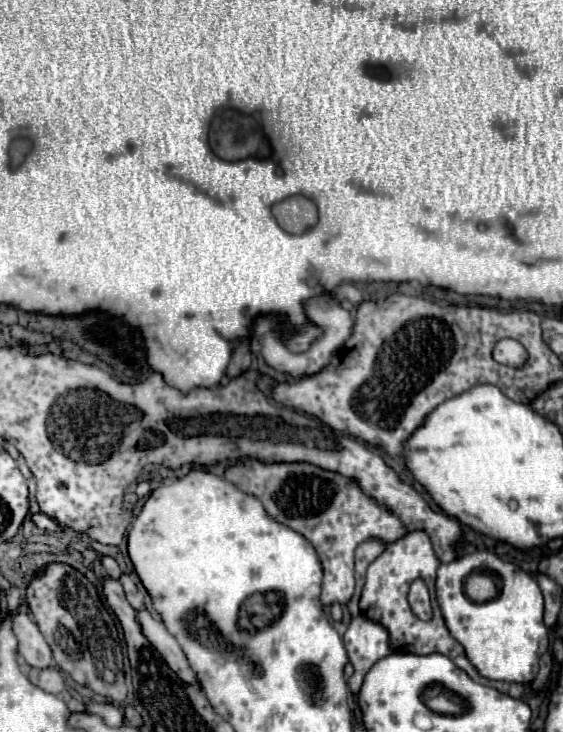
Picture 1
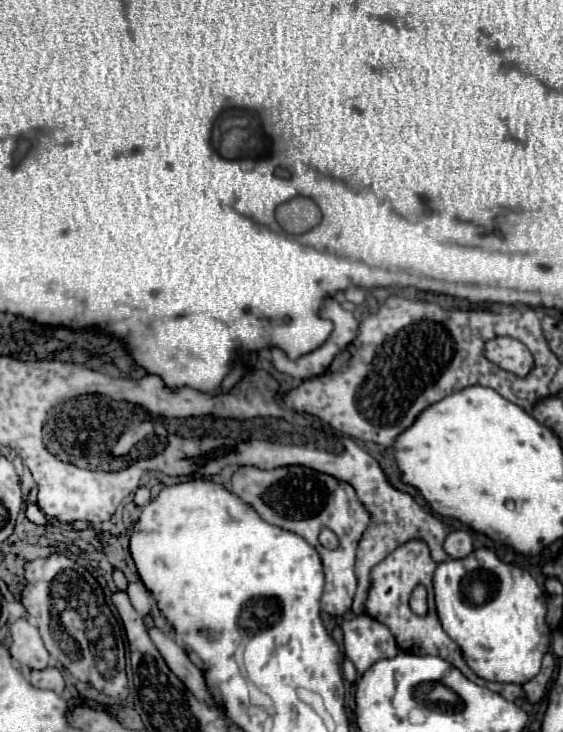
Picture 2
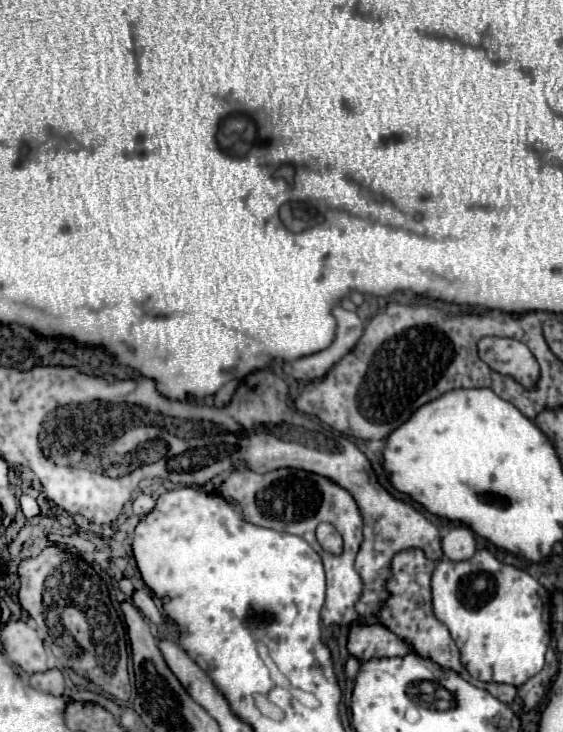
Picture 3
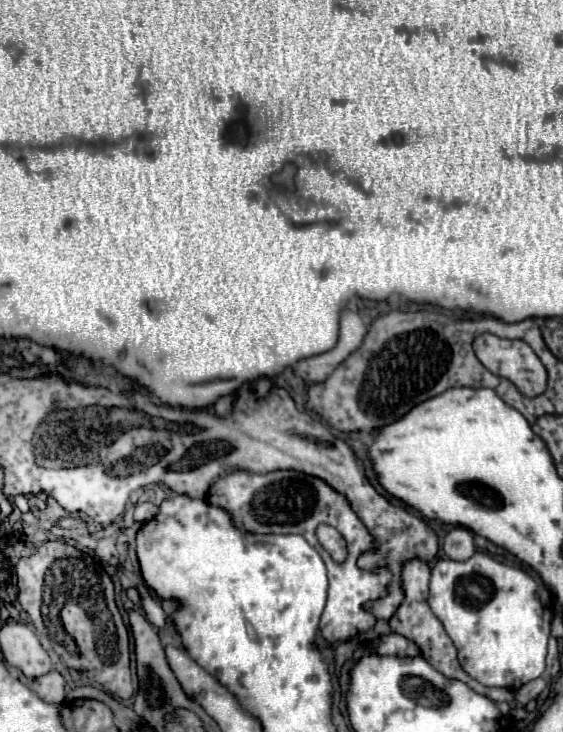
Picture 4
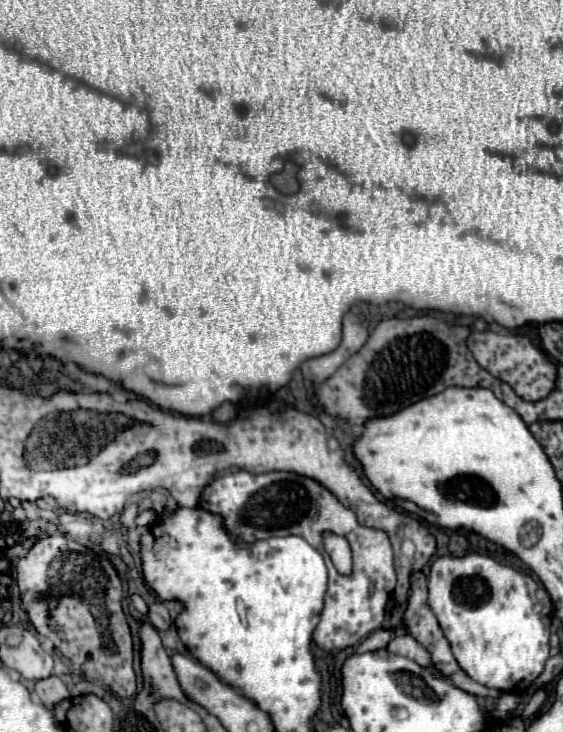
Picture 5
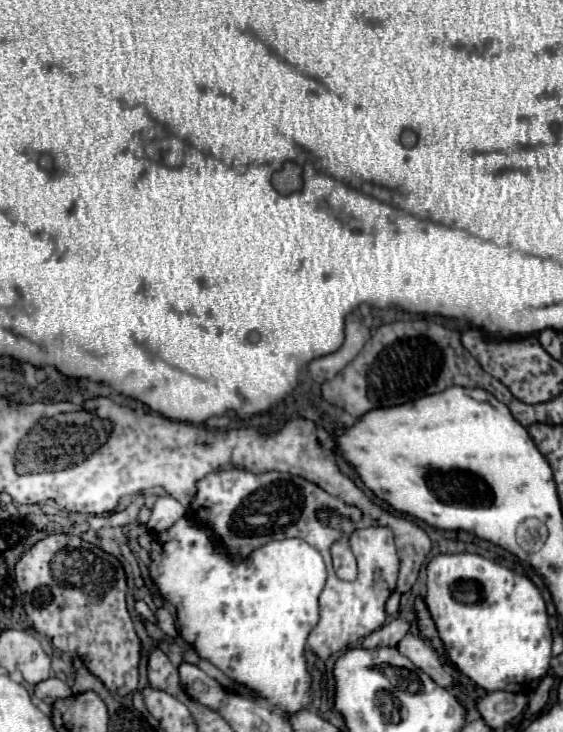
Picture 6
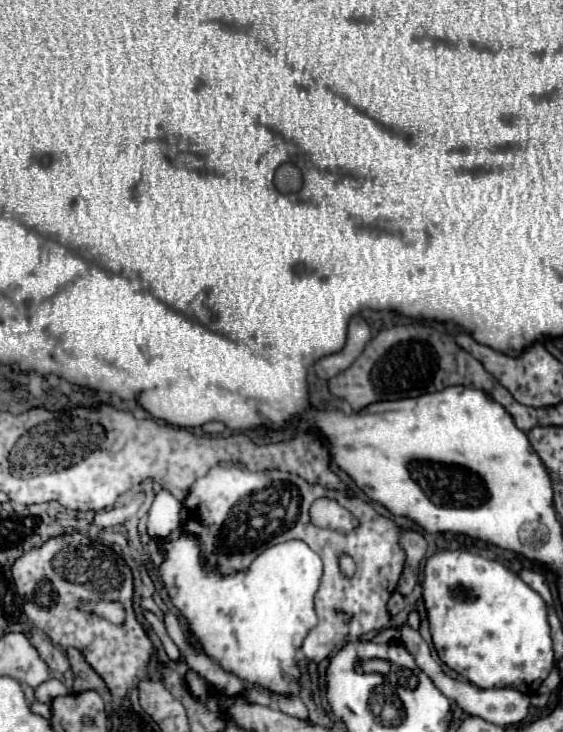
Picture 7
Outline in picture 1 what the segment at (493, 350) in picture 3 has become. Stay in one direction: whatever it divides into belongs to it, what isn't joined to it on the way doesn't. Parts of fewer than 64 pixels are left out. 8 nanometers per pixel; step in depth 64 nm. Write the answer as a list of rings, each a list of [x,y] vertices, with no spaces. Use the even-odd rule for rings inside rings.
[[[504,338],[496,344],[494,348],[494,358],[500,362],[500,364],[508,364],[508,366],[522,366],[528,358],[524,346],[516,340],[510,340],[510,338]]]

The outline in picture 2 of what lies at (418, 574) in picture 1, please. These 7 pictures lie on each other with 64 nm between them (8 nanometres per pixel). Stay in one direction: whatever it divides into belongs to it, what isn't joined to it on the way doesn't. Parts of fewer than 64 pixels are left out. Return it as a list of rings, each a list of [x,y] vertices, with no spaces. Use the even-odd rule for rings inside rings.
[[[408,540],[404,544],[400,544],[394,552],[390,552],[380,564],[376,564],[370,572],[370,590],[368,590],[368,598],[366,598],[366,614],[382,624],[386,624],[390,628],[390,632],[396,638],[396,644],[400,646],[400,650],[410,652],[410,654],[432,654],[432,656],[440,656],[444,660],[448,660],[452,666],[456,666],[466,678],[470,678],[472,682],[486,686],[498,694],[502,694],[506,700],[516,700],[522,694],[522,686],[520,684],[500,684],[500,682],[488,682],[478,678],[468,664],[462,658],[462,650],[460,646],[444,632],[438,614],[428,614],[424,618],[416,616],[410,606],[408,606],[408,598],[412,594],[412,590],[416,588],[416,584],[424,584],[428,590],[432,588],[432,574],[436,570],[436,562],[430,556],[428,544],[424,544],[424,540]]]

